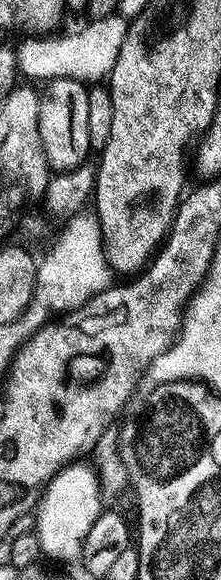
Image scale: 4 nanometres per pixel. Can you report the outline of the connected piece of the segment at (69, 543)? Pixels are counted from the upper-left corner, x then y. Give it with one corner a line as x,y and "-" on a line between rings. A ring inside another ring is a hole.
73,463
64,466
52,476
35,510
35,535
40,540
40,549
45,558
53,557
56,561
80,561
82,543
86,531
94,527
94,519
102,511
100,485
91,464

